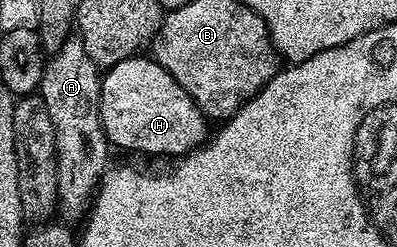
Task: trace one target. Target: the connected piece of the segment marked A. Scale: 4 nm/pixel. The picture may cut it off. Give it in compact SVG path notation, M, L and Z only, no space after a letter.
M72 35L45 62L42 70L40 96L52 115L52 127L56 135L58 156L58 204L57 208L67 217L67 222L83 216L98 191L102 174L108 168L106 149L108 142L98 118L98 96L102 90L100 69L88 59L82 38Z

